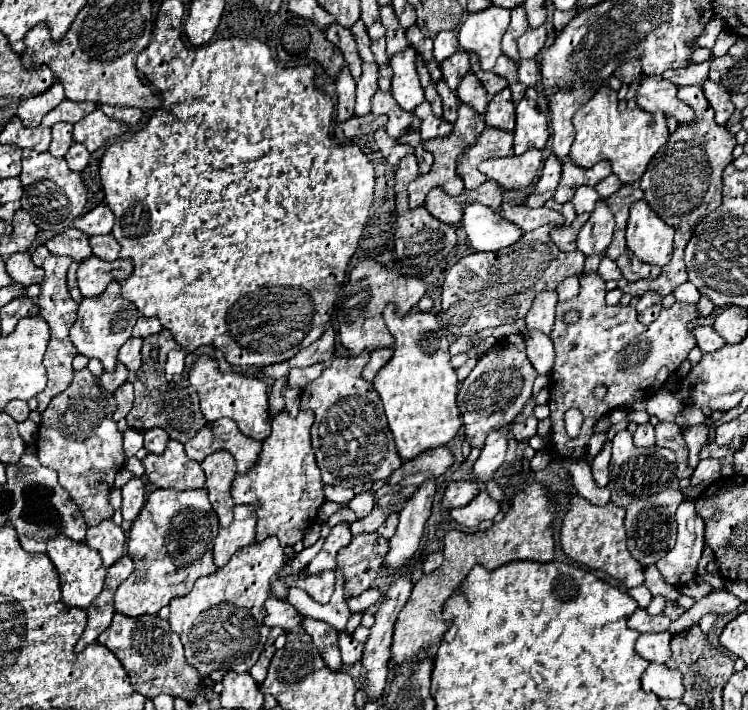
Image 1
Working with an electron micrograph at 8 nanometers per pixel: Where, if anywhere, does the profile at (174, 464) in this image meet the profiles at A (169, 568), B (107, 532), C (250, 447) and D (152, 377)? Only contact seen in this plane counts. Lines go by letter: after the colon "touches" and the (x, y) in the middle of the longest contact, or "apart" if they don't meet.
A: touches (180, 489)
B: apart
C: touches (190, 457)
D: touches (177, 440)

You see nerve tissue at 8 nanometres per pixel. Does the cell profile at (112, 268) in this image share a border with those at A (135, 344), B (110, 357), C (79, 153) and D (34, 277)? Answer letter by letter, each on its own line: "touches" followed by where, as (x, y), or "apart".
A: apart
B: touches (103, 292)
C: apart
D: apart

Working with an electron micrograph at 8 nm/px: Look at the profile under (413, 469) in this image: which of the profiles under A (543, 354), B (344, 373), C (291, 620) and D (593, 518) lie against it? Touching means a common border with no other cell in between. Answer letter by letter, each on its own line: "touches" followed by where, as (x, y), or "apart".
A: apart
B: touches (395, 470)
C: apart
D: apart

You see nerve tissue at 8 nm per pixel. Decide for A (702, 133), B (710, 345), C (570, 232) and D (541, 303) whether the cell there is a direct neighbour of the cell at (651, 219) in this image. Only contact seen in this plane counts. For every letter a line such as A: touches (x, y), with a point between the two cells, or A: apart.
A: touches (657, 214)
B: apart
C: apart
D: apart

